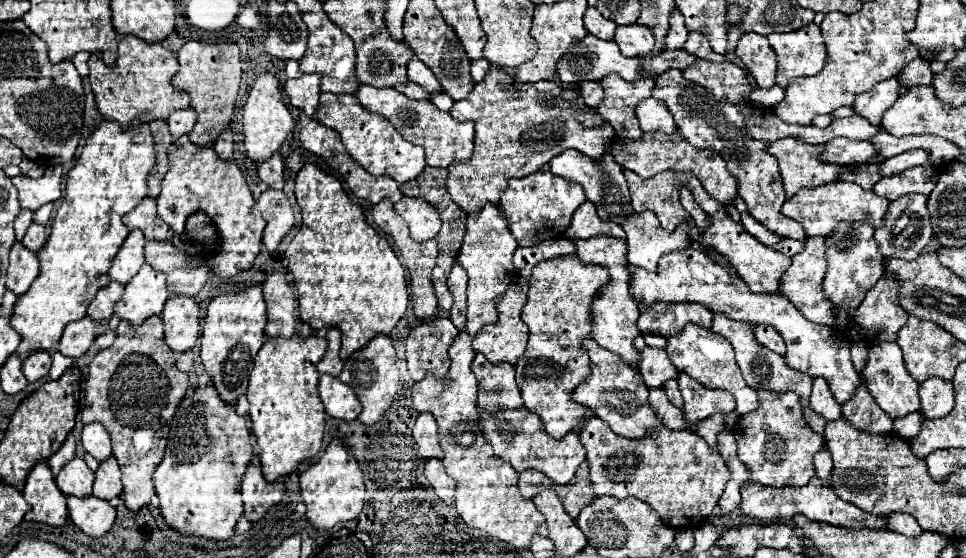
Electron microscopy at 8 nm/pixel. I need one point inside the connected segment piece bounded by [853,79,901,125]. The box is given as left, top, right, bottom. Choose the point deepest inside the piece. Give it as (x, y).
(872, 104)

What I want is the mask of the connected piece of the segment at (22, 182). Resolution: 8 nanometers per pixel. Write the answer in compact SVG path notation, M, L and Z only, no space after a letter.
M49 167L41 179L27 175L13 177L13 185L19 191L19 203L23 209L37 211L45 203L53 203L61 197L61 167Z

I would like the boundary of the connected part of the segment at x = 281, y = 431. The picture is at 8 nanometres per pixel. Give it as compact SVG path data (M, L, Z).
M295 335L291 339L269 339L255 357L247 389L249 419L253 421L251 429L261 449L263 475L269 483L291 475L299 463L313 459L321 449L325 411L317 393L317 363L325 351L327 339L319 339L317 335Z

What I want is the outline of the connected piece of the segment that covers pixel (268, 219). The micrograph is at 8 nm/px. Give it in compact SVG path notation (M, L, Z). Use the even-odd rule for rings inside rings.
M267 189L255 203L255 209L261 211L265 219L265 231L263 231L263 245L269 253L275 253L279 243L287 237L287 233L293 229L295 215L293 207L287 201L283 191L271 191Z

